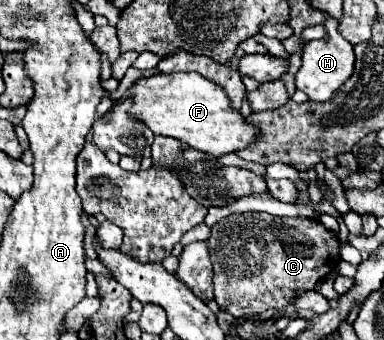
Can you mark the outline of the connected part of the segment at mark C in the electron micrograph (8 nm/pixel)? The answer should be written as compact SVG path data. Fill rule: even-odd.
M250 212L250 214L230 214L216 222L210 230L208 248L214 266L214 300L220 310L232 314L234 318L242 318L248 314L262 314L268 308L286 308L292 306L294 294L298 290L312 290L318 280L324 280L332 268L340 262L340 240L336 234L326 230L318 220L316 228L312 220L296 216L296 218L278 218L266 212Z

